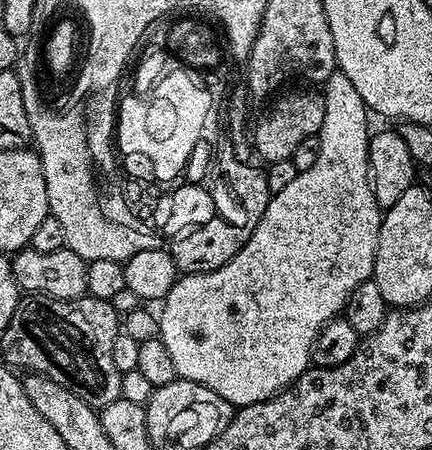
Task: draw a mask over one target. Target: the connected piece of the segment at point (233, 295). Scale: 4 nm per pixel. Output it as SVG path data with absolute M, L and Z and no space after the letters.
M333 72L322 83L322 95L325 116L318 135L320 147L314 164L310 168L297 172L294 181L287 188L282 188L282 192L272 195L270 201L262 208L260 217L255 219L253 226L256 227L253 228L252 235L249 238L247 235L243 239L239 252L230 261L222 264L222 268L211 270L205 274L185 274L177 277L170 292L162 300L162 305L159 307L161 310L158 310L159 338L162 340L162 344L166 344L170 357L174 359L177 375L194 384L202 384L206 388L210 388L210 392L222 396L222 400L226 400L234 408L249 406L255 402L265 402L273 394L278 394L281 390L286 389L290 383L297 382L304 375L305 370L309 369L312 360L312 345L320 334L320 329L337 317L345 309L348 298L354 290L372 277L382 207L376 203L376 197L372 191L372 180L368 177L368 140L370 137L368 118L370 119L370 111L368 105L362 100L362 96L358 96L358 88L354 88L354 84L350 84L350 80L345 74Z

